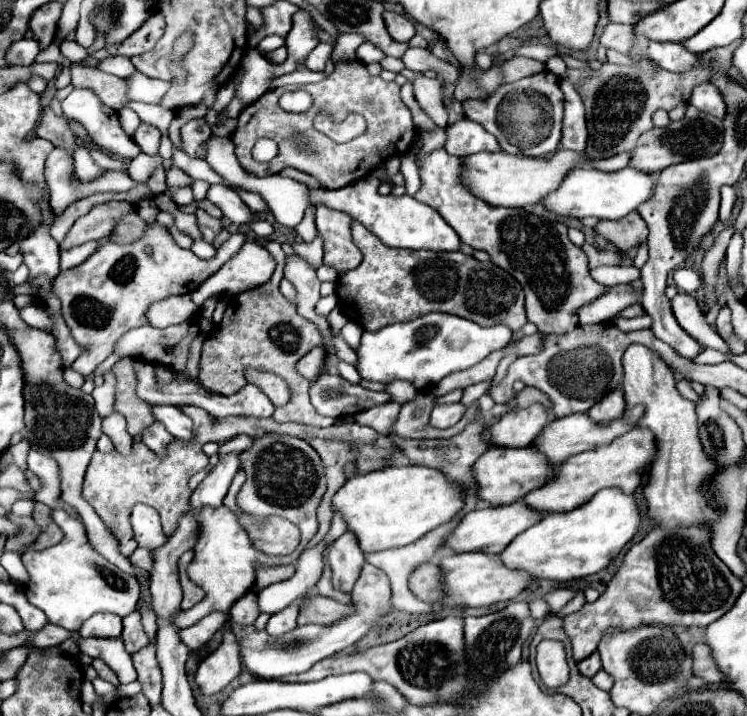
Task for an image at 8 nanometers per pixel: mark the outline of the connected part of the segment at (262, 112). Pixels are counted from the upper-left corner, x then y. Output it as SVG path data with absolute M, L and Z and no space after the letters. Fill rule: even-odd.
M343 62L343 64L335 64L335 70L325 80L321 80L317 84L283 86L283 88L267 90L257 102L253 102L251 106L247 106L241 112L239 126L231 140L235 144L237 160L241 162L241 166L247 172L251 172L255 176L267 176L267 174L277 174L283 168L291 166L291 168L297 168L301 172L315 176L323 184L323 188L329 190L329 188L343 188L355 180L367 176L371 172L371 168L377 166L371 162L379 162L373 158L399 154L399 152L403 152L401 146L405 144L403 148L407 150L415 142L415 138L417 138L417 134L415 134L415 126L411 122L411 112L399 98L399 86L395 82L385 82L379 76L371 76L367 72L365 64L361 64L361 62ZM297 88L301 88L313 96L313 106L307 112L289 114L279 108L277 100L283 92L297 90ZM351 112L357 112L367 120L367 130L365 130L365 134L361 134L361 138L355 138L347 144L337 144L313 128L313 118L317 114L327 114L327 116L331 116L333 122L341 122ZM407 134L411 134L411 142L403 140L403 136L407 136ZM257 138L271 138L273 142L277 142L279 152L273 160L269 160L269 162L253 160L251 150L253 150Z

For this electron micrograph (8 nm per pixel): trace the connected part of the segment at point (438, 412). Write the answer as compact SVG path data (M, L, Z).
M445 404L445 406L435 406L433 412L431 412L431 418L429 422L435 426L435 428L449 428L453 424L457 424L461 420L465 412L465 406L463 404Z

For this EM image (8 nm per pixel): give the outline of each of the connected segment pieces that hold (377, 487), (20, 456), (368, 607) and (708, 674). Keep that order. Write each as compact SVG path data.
M387 466L363 476L353 476L333 496L333 510L343 516L343 520L347 522L347 530L357 538L359 548L365 554L411 544L419 540L423 534L427 534L429 530L437 528L439 524L449 522L461 510L461 506L463 506L461 488L451 480L447 480L435 468L427 468L427 466L401 466L401 468Z
M23 438L23 442L19 442L17 446L11 446L9 448L9 452L11 452L11 456L13 456L13 462L25 472L27 470L27 462L25 462L25 458L27 458L27 452L29 452L29 442Z
M365 564L359 580L351 592L351 606L353 606L353 614L349 614L343 620L337 620L329 626L307 624L307 626L299 626L299 628L291 630L289 634L281 634L277 638L267 634L267 630L253 630L251 634L237 638L239 656L245 664L245 668L253 676L267 678L267 680L273 680L273 678L279 678L285 674L301 674L301 672L307 672L315 662L329 658L329 656L345 650L347 646L359 642L391 610L391 586L389 586L387 574L371 564Z
M699 642L693 646L691 660L693 660L693 676L703 678L707 684L719 684L721 682L721 672L713 664L713 660L709 656L709 648L705 644Z

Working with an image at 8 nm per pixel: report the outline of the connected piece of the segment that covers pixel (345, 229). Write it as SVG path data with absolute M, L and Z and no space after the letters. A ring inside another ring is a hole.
M317 206L317 230L323 238L323 264L337 270L337 274L353 270L361 264L361 252L351 240L351 216L327 206Z

